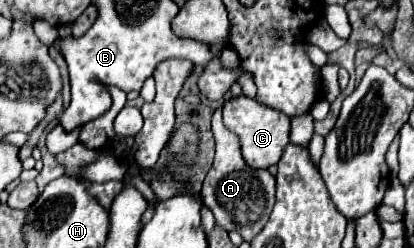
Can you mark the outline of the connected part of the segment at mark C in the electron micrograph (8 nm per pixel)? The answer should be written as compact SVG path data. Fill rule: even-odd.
M242 95L236 99L224 101L222 117L224 117L224 125L240 137L242 155L250 167L268 169L270 165L276 165L280 161L284 147L288 145L288 135L290 135L290 117L288 115Z

